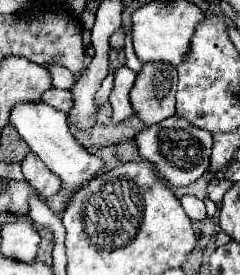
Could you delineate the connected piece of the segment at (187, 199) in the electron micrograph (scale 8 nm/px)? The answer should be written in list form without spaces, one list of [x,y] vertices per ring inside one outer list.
[[[189,194],[183,196],[183,198],[181,198],[181,206],[185,208],[185,212],[187,212],[187,216],[189,216],[191,220],[203,220],[203,218],[207,216],[203,200],[197,198],[197,196],[189,196]]]

